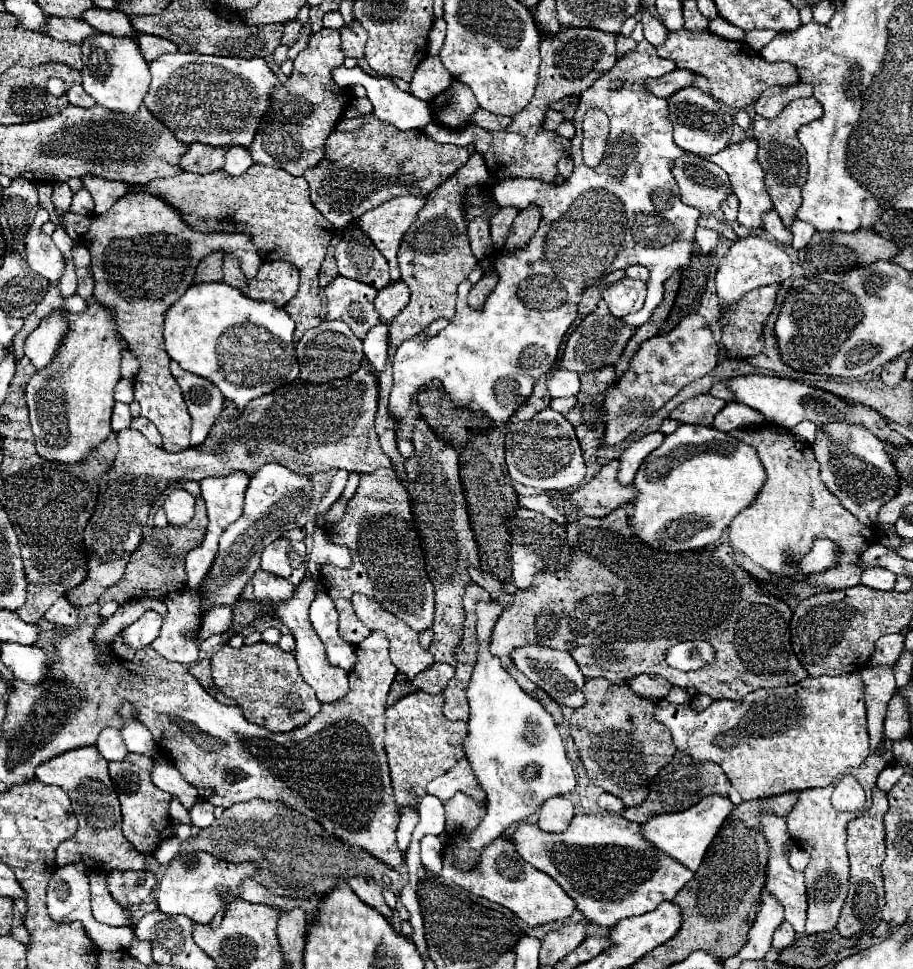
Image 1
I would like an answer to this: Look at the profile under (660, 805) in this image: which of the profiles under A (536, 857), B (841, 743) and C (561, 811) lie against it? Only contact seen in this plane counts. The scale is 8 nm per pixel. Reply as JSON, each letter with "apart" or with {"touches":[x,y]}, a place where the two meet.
{"A":{"touches":[630,820]},"B":{"touches":[706,761]},"C":"apart"}

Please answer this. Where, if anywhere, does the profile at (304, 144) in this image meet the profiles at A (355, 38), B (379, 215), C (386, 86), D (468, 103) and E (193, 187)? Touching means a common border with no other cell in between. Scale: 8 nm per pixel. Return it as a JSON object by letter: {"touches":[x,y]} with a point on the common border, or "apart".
{"A":{"touches":[340,44]},"B":"apart","C":{"touches":[336,82]},"D":"apart","E":{"touches":[279,168]}}

